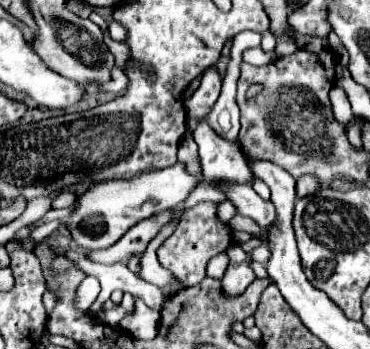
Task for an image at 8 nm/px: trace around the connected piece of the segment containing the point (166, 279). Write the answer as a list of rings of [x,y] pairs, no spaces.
[[[179,204],[177,208],[173,208],[173,212],[175,212],[175,222],[173,222],[171,226],[165,226],[165,228],[149,242],[145,254],[139,258],[139,276],[141,276],[141,280],[161,288],[165,300],[185,288],[185,286],[177,284],[177,282],[175,282],[175,276],[159,264],[157,254],[155,254],[155,252],[157,252],[157,246],[161,246],[161,242],[173,234],[173,230],[175,230],[175,226],[177,226],[177,220],[179,220],[181,214],[183,214],[183,204]]]

